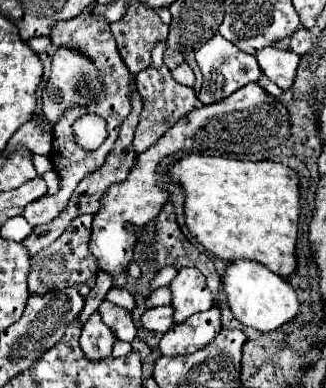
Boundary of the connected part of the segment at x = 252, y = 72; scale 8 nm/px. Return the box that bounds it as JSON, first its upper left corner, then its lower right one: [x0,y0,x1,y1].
[196,33,262,105]

